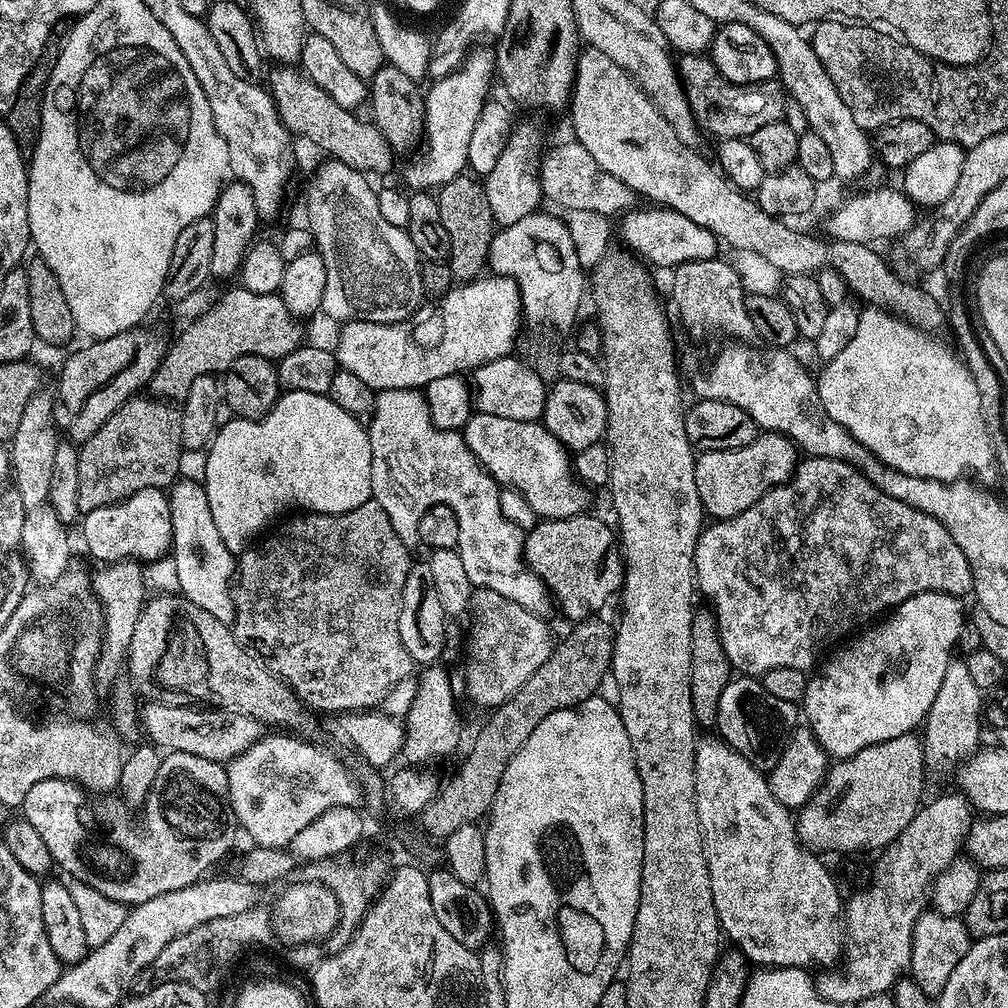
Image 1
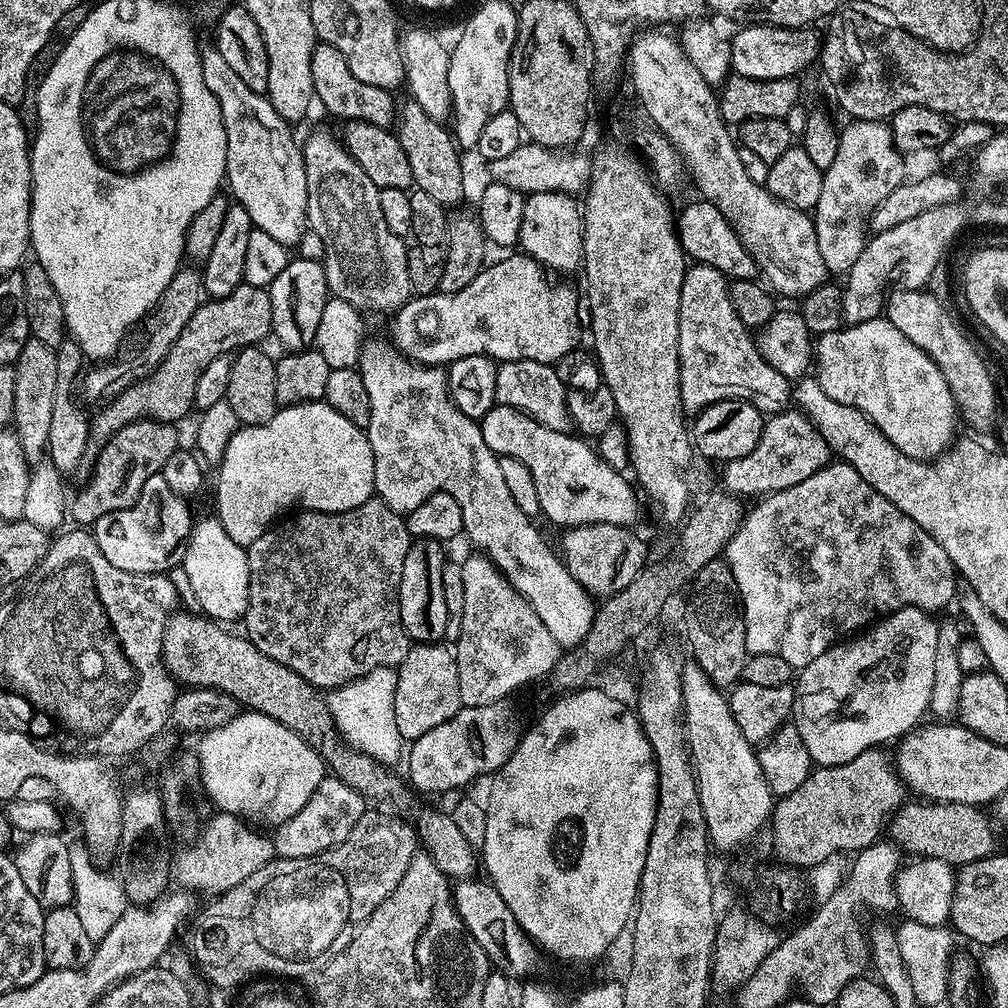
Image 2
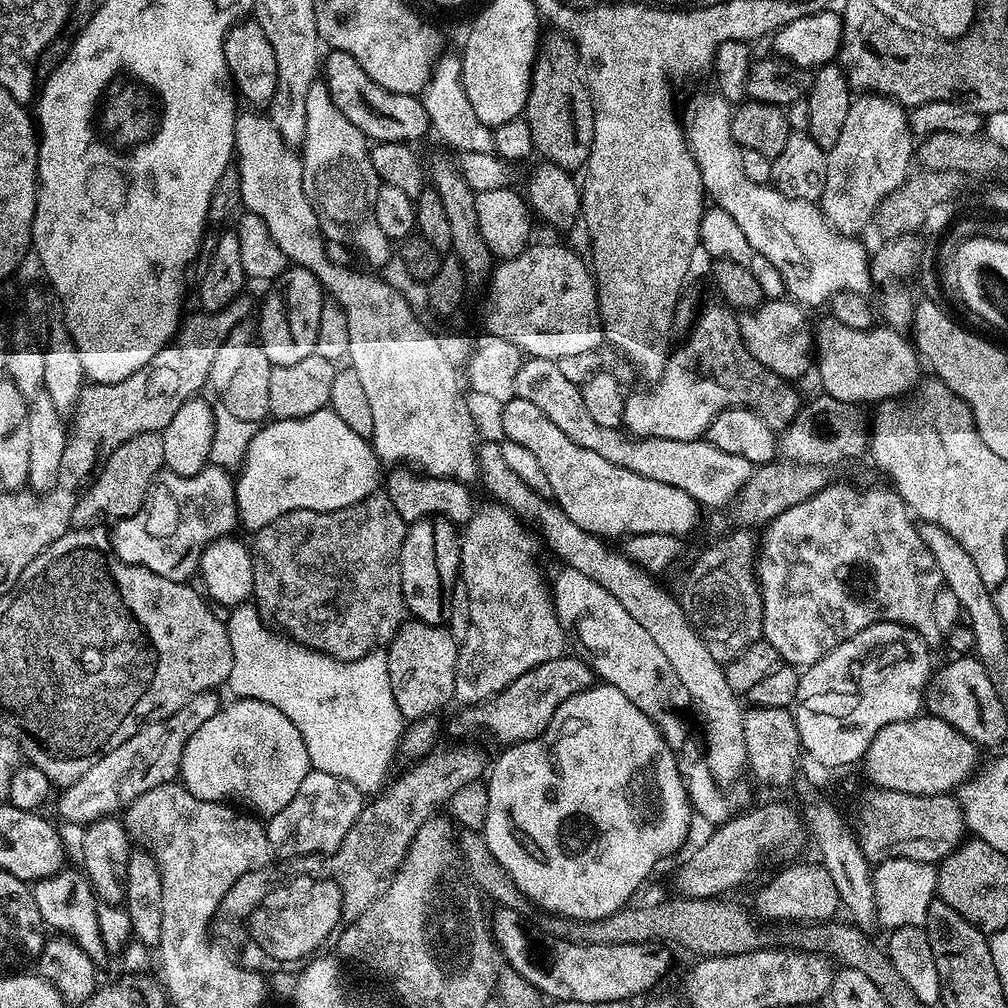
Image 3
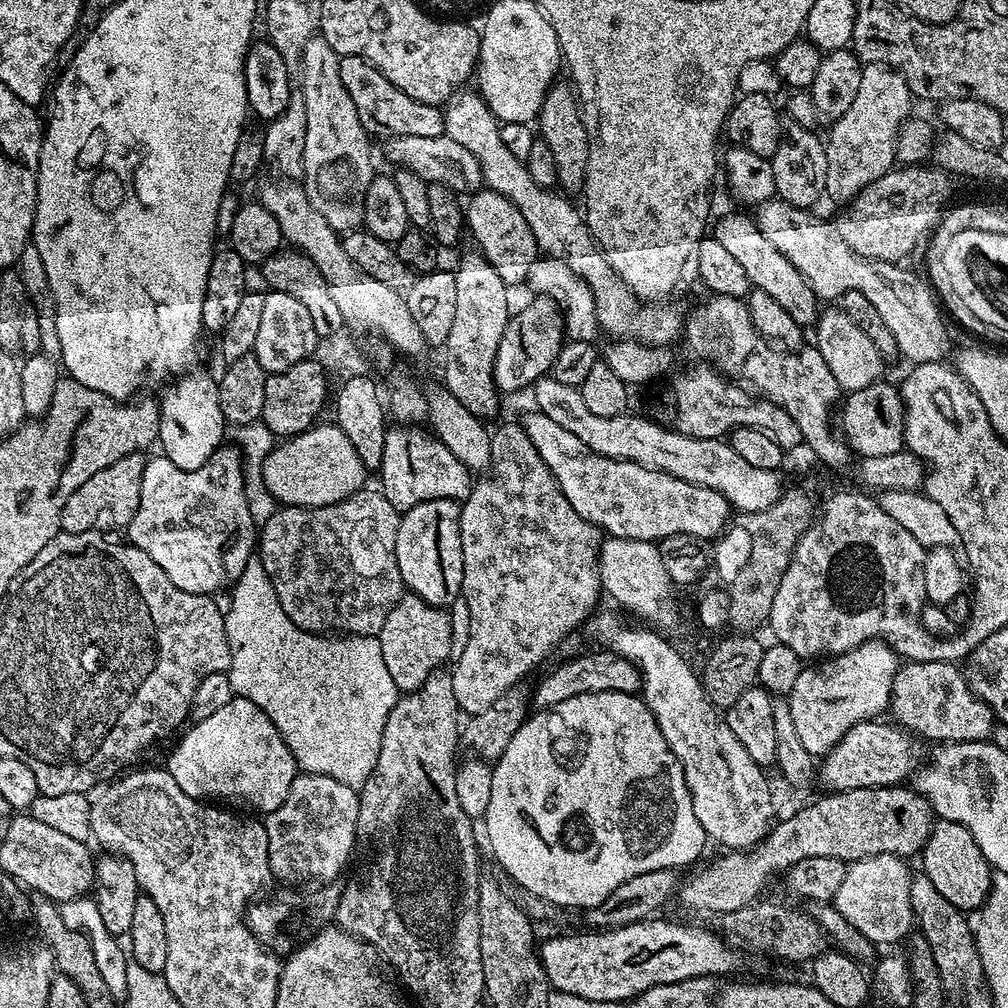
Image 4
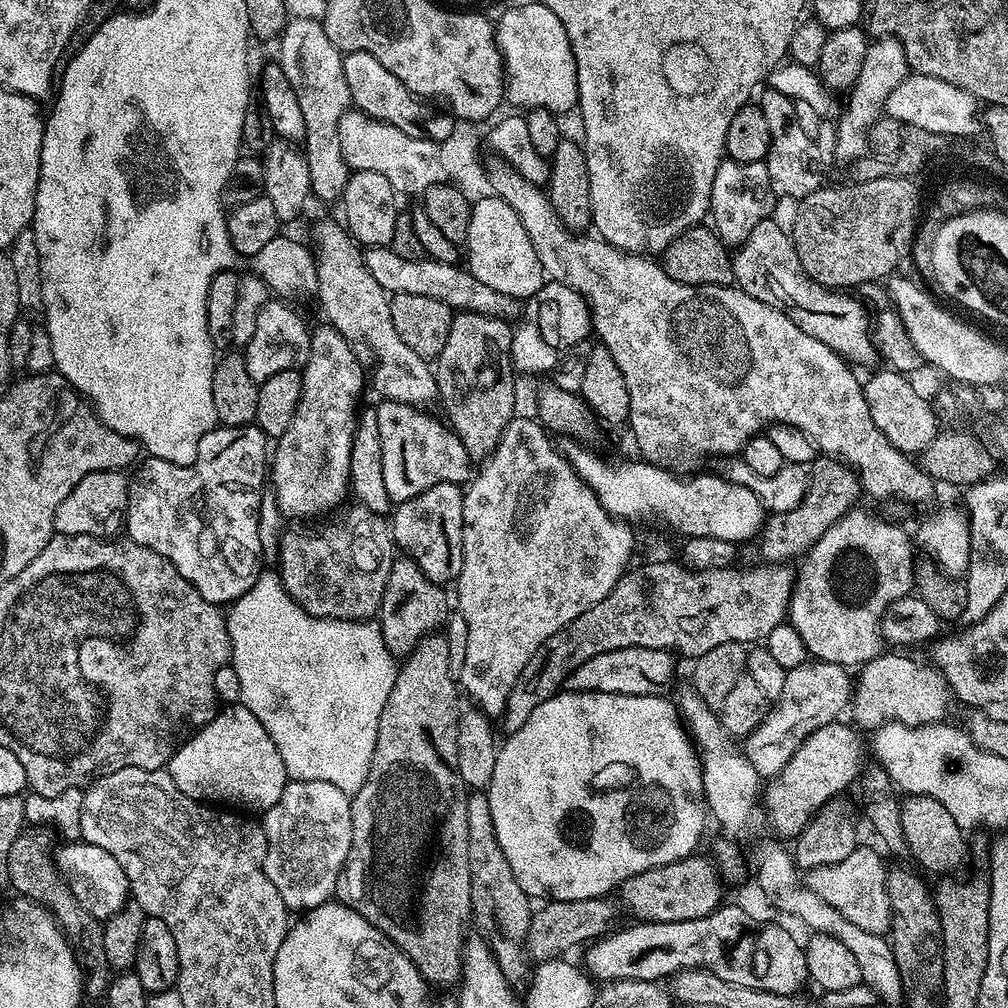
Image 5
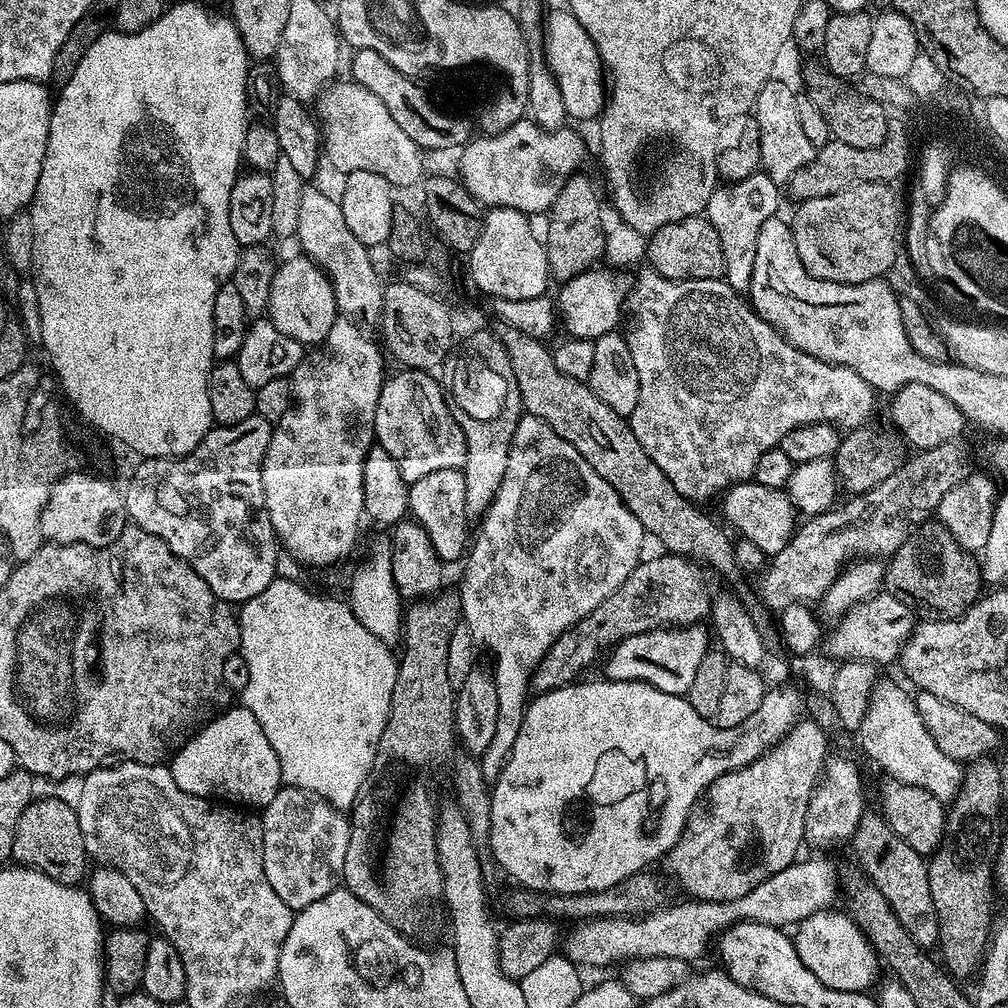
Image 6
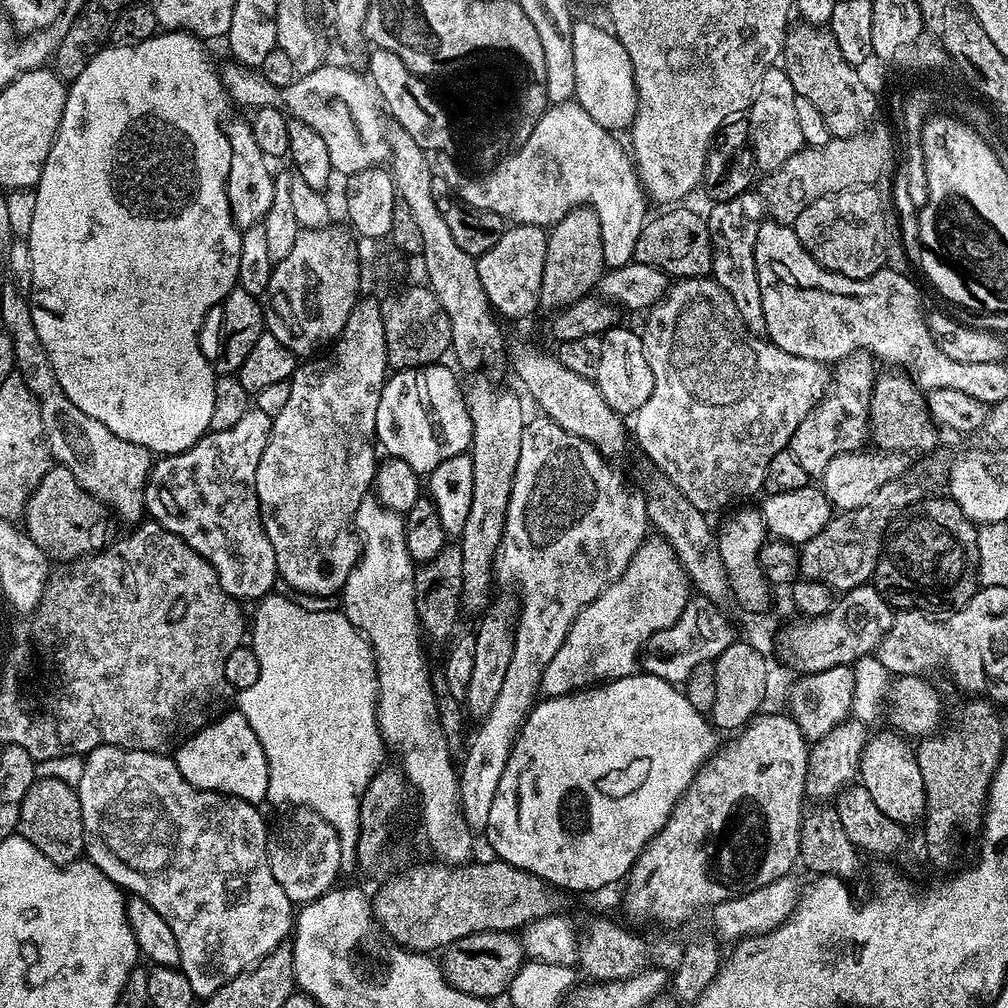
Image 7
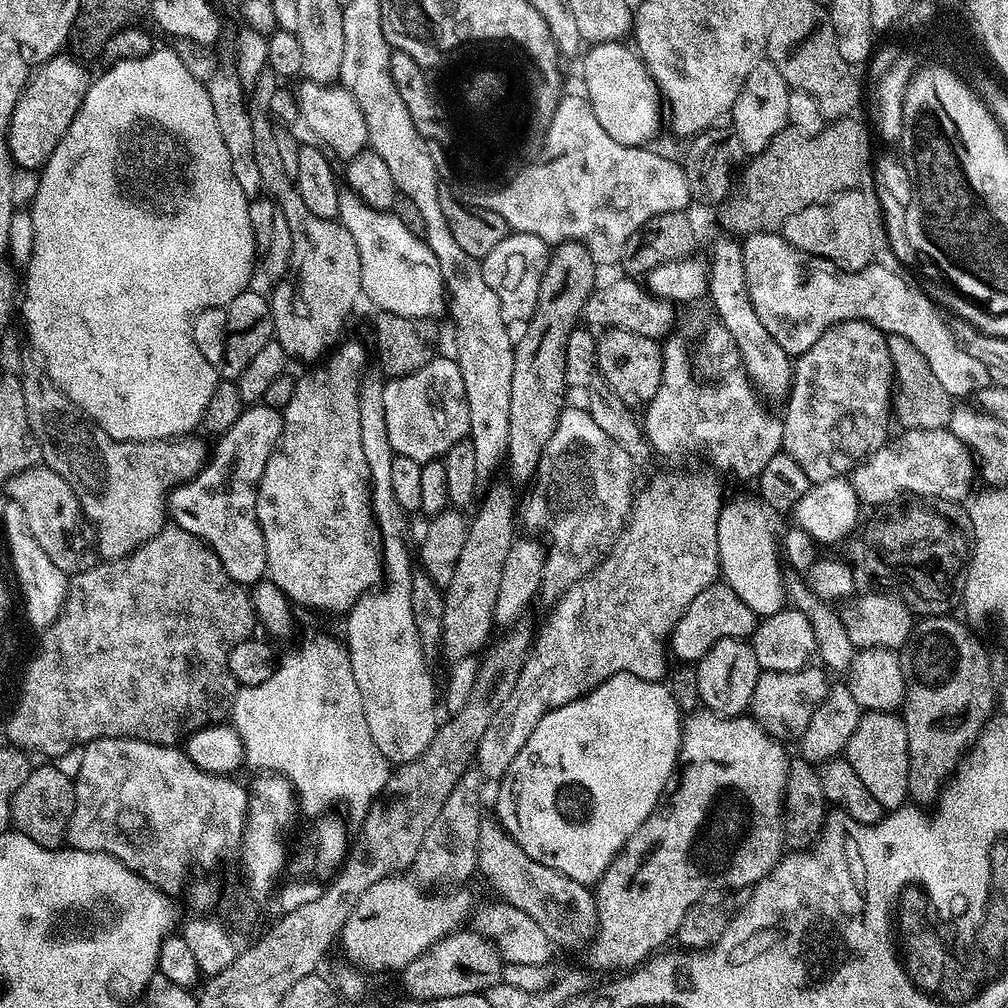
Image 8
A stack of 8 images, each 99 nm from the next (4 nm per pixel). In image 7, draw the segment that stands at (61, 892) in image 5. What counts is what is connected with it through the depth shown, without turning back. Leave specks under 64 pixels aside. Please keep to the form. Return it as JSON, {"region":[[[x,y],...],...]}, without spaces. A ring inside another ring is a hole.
{"region":[[[54,777],[36,779],[26,790],[20,807],[19,835],[24,836],[50,862],[72,864],[85,855],[82,806],[75,787]]]}

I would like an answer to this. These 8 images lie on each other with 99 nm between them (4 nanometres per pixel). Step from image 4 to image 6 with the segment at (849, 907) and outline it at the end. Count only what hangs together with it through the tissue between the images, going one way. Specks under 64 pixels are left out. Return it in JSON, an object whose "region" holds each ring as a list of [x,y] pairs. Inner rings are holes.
{"region":[[[800,858],[737,900],[688,898],[685,904],[676,904],[673,908],[661,906],[646,916],[599,916],[597,920],[577,923],[573,927],[576,929],[563,937],[562,952],[573,964],[589,964],[592,968],[619,965],[645,956],[695,962],[721,932],[742,920],[762,922],[784,930],[789,927],[787,924],[799,925],[810,914],[831,909],[836,896],[838,900],[838,868],[828,860]]]}

